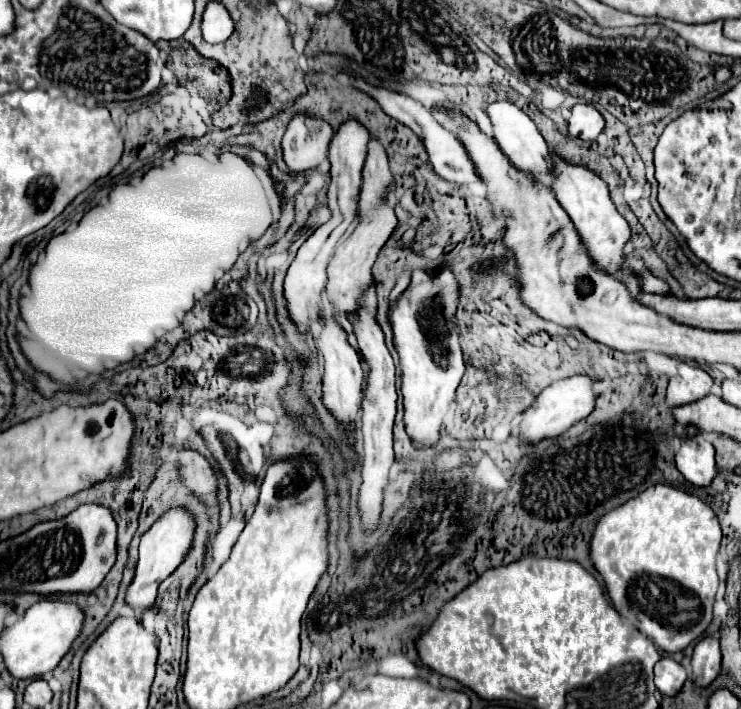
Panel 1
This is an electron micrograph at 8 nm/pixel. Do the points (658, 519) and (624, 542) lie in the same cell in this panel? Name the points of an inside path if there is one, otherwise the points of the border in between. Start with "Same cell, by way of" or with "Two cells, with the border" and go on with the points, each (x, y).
Same cell, by way of (646, 525)

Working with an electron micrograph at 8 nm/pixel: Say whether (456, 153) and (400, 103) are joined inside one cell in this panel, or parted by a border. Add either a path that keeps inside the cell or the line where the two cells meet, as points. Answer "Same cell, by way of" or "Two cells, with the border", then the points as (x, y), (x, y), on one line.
Same cell, by way of (438, 134)

